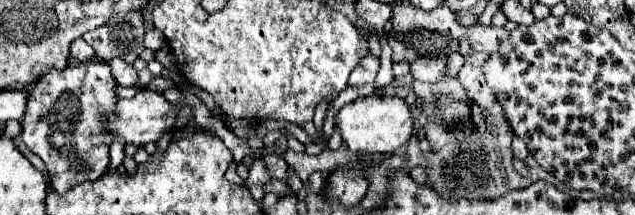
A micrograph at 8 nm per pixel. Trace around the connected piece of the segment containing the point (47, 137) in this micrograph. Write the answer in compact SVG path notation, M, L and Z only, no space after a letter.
M91 57L87 61L69 63L67 69L49 69L27 89L27 111L21 119L21 139L23 143L43 159L45 167L51 173L51 189L59 195L67 193L67 189L85 183L95 181L109 169L109 145L113 143L111 133L103 129L103 121L113 115L115 105L119 101L119 95L115 93L117 81L107 65L107 61L101 61L97 57Z

